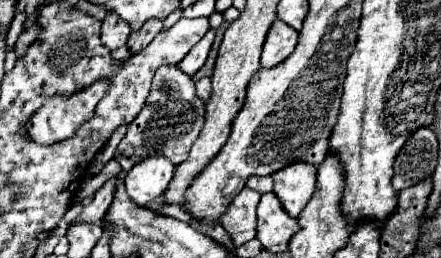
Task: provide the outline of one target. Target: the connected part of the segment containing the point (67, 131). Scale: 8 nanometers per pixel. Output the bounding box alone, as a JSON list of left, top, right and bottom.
[27,79,109,145]

